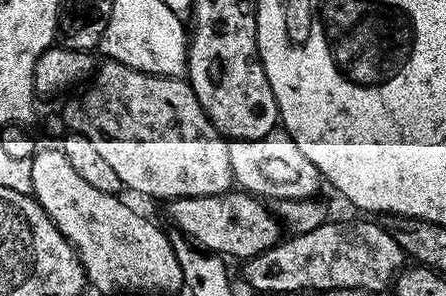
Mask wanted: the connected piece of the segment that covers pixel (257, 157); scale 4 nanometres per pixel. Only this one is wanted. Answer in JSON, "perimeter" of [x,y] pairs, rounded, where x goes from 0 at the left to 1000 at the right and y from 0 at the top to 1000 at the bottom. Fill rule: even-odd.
{"perimeter":[[[641,453],[516,476],[513,561],[522,561],[522,611],[543,645],[601,679],[693,676],[713,652],[706,645],[720,625],[711,561],[702,561],[702,547],[675,520],[666,480],[657,480],[657,466]]]}

